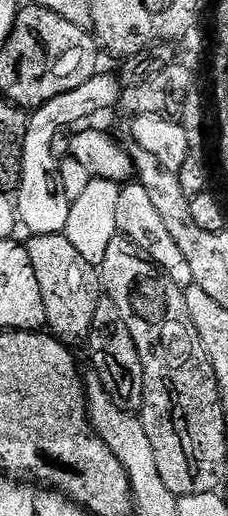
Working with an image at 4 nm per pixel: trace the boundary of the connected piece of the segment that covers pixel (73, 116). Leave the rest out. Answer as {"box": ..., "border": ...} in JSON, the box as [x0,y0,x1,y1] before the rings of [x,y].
{"box":[16,71,123,237],"border":[[[99,71],[94,74],[92,79],[88,79],[88,83],[80,83],[80,87],[76,87],[72,91],[64,91],[64,95],[56,95],[56,99],[48,99],[48,103],[44,103],[39,109],[35,109],[29,114],[30,122],[28,123],[28,135],[24,135],[24,159],[22,160],[22,174],[20,175],[20,183],[18,184],[16,190],[16,217],[20,222],[21,228],[23,225],[23,227],[27,229],[27,234],[35,237],[39,237],[40,235],[56,235],[57,233],[65,234],[66,228],[68,227],[68,211],[70,210],[71,199],[64,191],[64,183],[60,179],[60,161],[54,158],[52,155],[52,138],[54,138],[56,132],[60,131],[61,129],[69,130],[71,127],[73,127],[72,125],[78,124],[78,126],[81,126],[83,123],[86,123],[81,123],[81,121],[86,121],[89,119],[89,117],[94,117],[97,115],[97,113],[104,112],[105,109],[111,108],[113,110],[118,104],[118,98],[121,97],[122,90],[123,85],[113,72],[110,74],[105,73],[105,71]]]}

